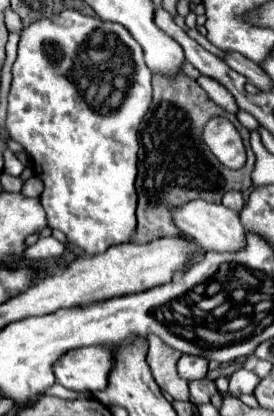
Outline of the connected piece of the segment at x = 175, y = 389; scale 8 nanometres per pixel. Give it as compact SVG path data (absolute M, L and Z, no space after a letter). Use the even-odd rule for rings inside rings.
M148 336L148 352L146 362L152 370L152 376L156 384L168 392L174 400L186 400L188 398L188 382L182 380L176 372L176 362L182 354L174 348L168 348L158 336Z

